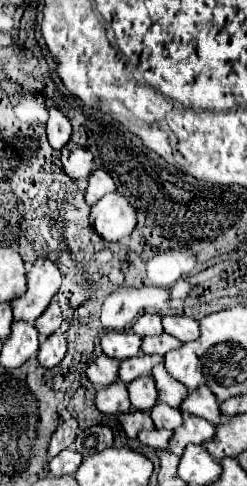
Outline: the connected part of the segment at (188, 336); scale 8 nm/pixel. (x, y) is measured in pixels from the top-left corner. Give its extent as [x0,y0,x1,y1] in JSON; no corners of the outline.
[163,316,199,342]

